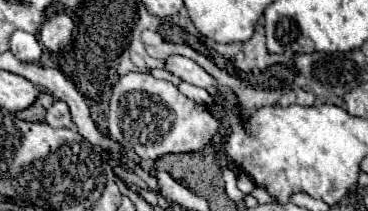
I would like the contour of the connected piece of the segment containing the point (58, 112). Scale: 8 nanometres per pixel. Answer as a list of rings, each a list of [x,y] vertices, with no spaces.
[[[55,101],[47,111],[45,111],[45,123],[51,127],[67,127],[73,129],[73,121],[69,115],[69,107],[63,101]]]

